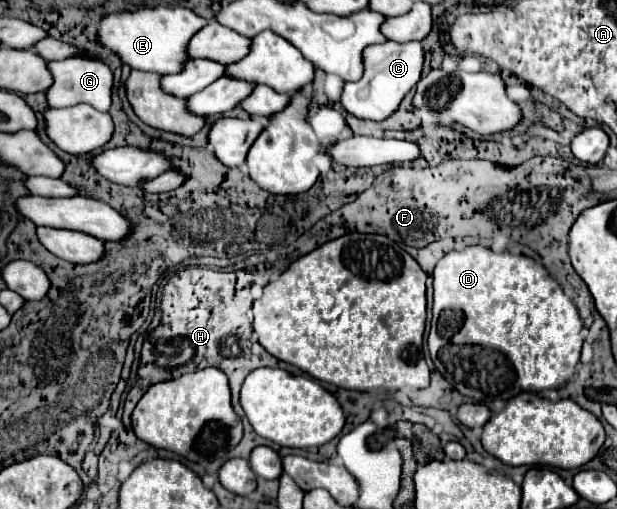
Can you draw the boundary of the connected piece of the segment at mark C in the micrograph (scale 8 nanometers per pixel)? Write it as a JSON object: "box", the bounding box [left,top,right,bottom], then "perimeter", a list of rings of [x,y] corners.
{"box":[341,41,425,121],"perimeter":[[[385,41],[381,45],[369,45],[363,53],[365,59],[363,77],[355,83],[345,83],[341,105],[345,107],[345,111],[349,111],[359,119],[371,119],[371,121],[387,119],[401,105],[403,97],[419,83],[423,55],[425,51],[419,41],[409,41],[409,43]]]}

